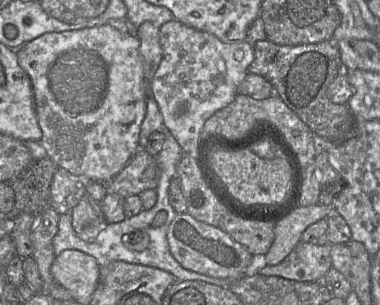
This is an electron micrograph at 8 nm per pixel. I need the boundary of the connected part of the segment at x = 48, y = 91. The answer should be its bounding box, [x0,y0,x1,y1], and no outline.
[16,24,146,183]

